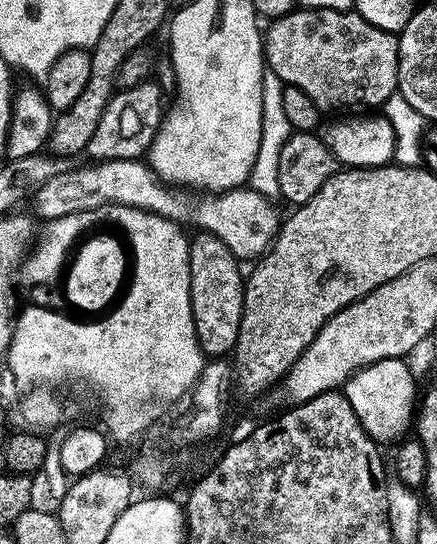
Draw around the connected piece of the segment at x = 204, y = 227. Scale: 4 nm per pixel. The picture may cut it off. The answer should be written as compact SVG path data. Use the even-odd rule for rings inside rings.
M142 159L137 160L105 160L99 163L88 163L88 168L72 166L67 173L57 174L41 185L34 193L35 208L39 211L38 219L46 222L63 218L65 215L75 214L83 211L93 211L103 204L127 204L131 208L141 208L145 212L155 212L159 216L164 216L167 220L174 220L180 226L192 224L195 230L210 232L235 256L236 260L246 262L254 261L263 255L271 247L271 241L275 238L275 233L279 230L281 216L275 213L275 208L260 192L255 192L250 186L241 188L231 188L228 192L218 194L199 194L194 191L184 190L178 186L168 186L151 171L150 167Z

